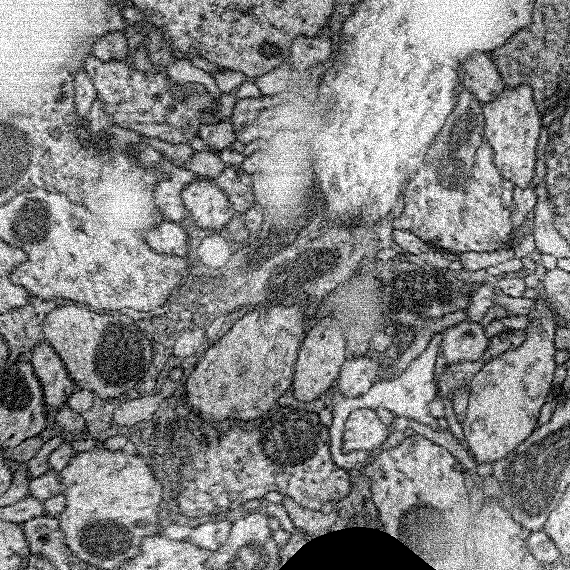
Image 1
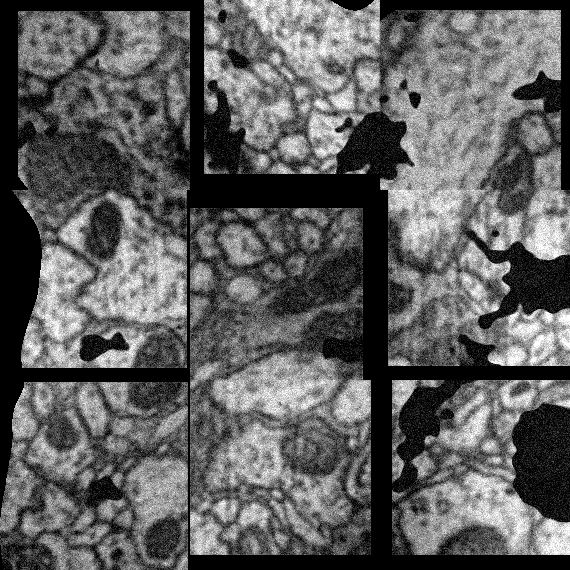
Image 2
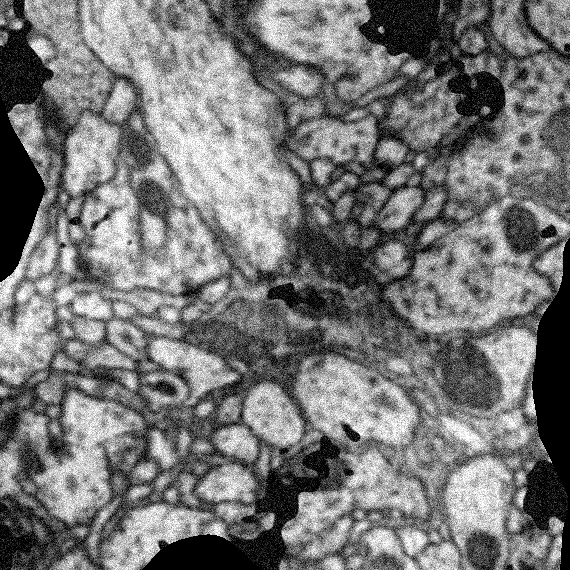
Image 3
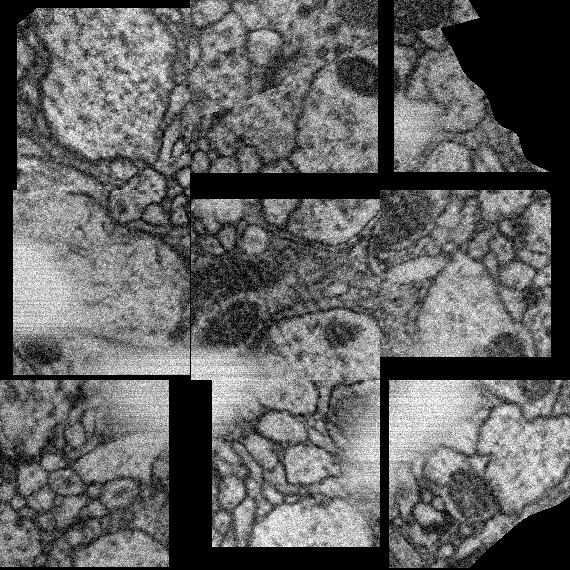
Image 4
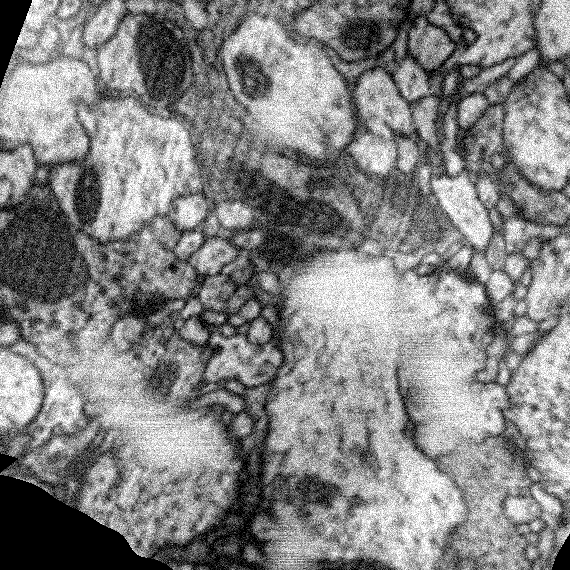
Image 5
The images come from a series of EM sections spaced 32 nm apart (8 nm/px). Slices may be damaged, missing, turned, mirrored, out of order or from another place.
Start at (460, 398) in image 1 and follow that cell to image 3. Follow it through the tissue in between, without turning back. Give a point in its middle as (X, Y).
(119, 484)

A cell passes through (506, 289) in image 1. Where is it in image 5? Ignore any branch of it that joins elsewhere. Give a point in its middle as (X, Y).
(517, 266)

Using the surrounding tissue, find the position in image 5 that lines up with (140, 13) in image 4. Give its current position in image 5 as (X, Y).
(82, 495)

